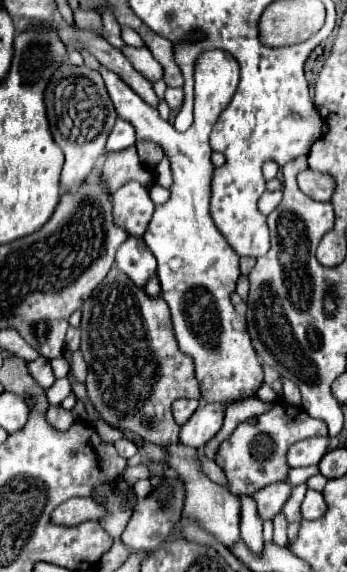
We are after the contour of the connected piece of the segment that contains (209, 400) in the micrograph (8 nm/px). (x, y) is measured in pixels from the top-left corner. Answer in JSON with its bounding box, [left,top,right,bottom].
[100,48,264,408]

